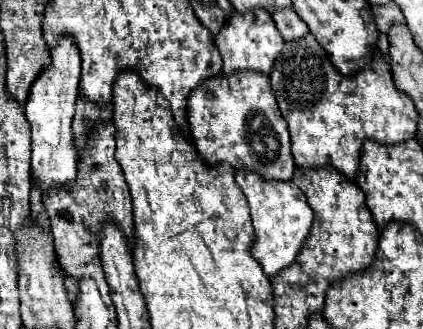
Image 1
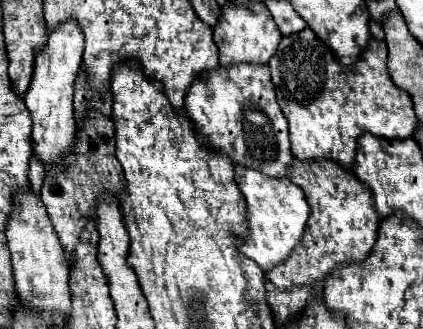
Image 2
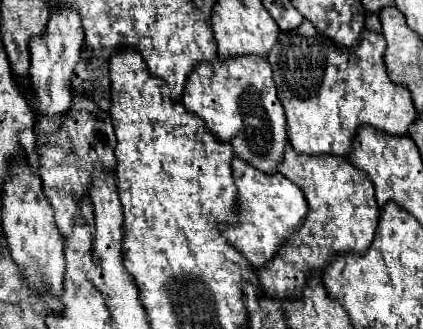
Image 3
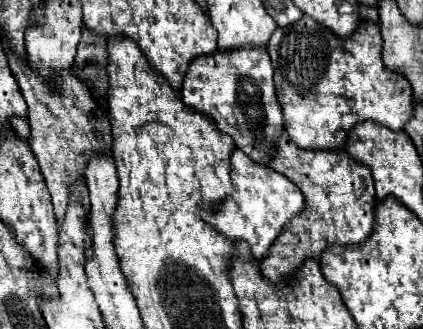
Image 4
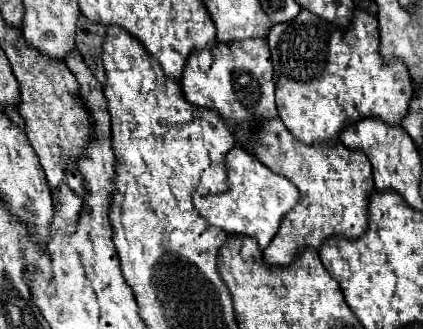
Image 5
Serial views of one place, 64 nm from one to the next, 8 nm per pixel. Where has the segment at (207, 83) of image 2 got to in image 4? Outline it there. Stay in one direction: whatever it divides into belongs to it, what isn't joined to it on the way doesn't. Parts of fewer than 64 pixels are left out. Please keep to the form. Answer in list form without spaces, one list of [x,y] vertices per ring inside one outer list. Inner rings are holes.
[[[266,46],[216,50],[208,56],[198,56],[192,60],[182,82],[184,104],[210,116],[224,134],[232,136],[242,152],[262,164],[268,162],[274,142],[284,130],[282,110],[274,92],[272,64]]]

